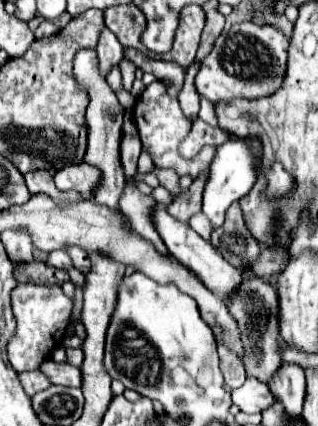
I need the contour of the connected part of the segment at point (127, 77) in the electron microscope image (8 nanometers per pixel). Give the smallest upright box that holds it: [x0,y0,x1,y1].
[120,59,136,91]

